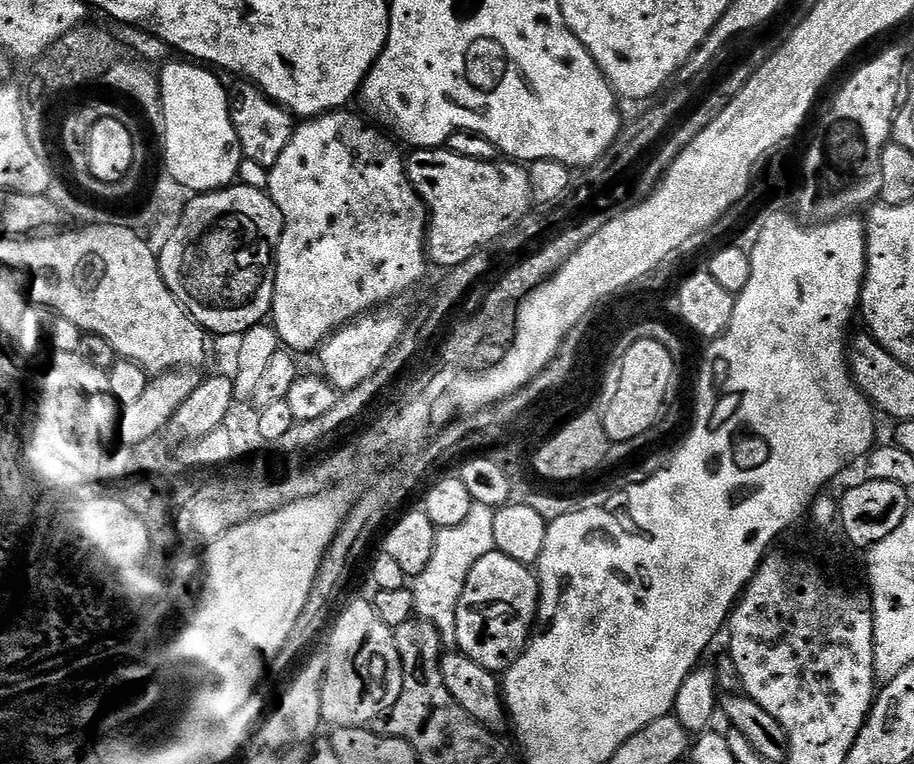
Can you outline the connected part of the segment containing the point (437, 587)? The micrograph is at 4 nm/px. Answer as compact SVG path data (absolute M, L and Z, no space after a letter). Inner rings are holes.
M473 503L470 514L466 514L466 518L458 522L458 526L439 529L434 542L434 554L430 554L430 562L426 562L426 570L422 570L422 574L415 577L412 593L416 599L416 616L435 625L440 631L441 641L455 641L458 602L462 602L462 594L466 590L466 578L470 578L470 570L474 570L474 566L478 566L478 562L486 558L486 554L496 551L495 513L495 508Z

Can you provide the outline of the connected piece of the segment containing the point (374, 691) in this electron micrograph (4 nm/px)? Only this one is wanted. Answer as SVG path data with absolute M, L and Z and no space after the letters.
M360 600L352 604L331 625L328 636L328 665L324 671L322 694L322 714L327 723L336 728L362 728L375 725L375 720L387 717L402 694L404 667L398 654L396 634L393 628L384 621L384 617L376 610L375 603Z

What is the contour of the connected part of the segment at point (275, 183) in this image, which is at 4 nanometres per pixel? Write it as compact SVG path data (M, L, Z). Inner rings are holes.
M352 110L323 112L320 116L297 123L286 150L282 150L278 162L274 162L274 166L269 171L266 191L273 202L284 211L284 229L276 247L276 277L274 278L270 323L280 335L281 345L293 353L301 354L300 352L308 352L311 348L312 351L319 349L333 332L337 332L345 324L387 305L384 304L387 300L392 300L395 296L402 295L407 288L414 287L423 278L424 271L430 268L430 261L426 255L428 209L424 207L424 200L416 193L408 177L405 153L400 153L396 149L397 141L391 135L388 136L383 136L378 129L371 128L362 117L355 116Z

